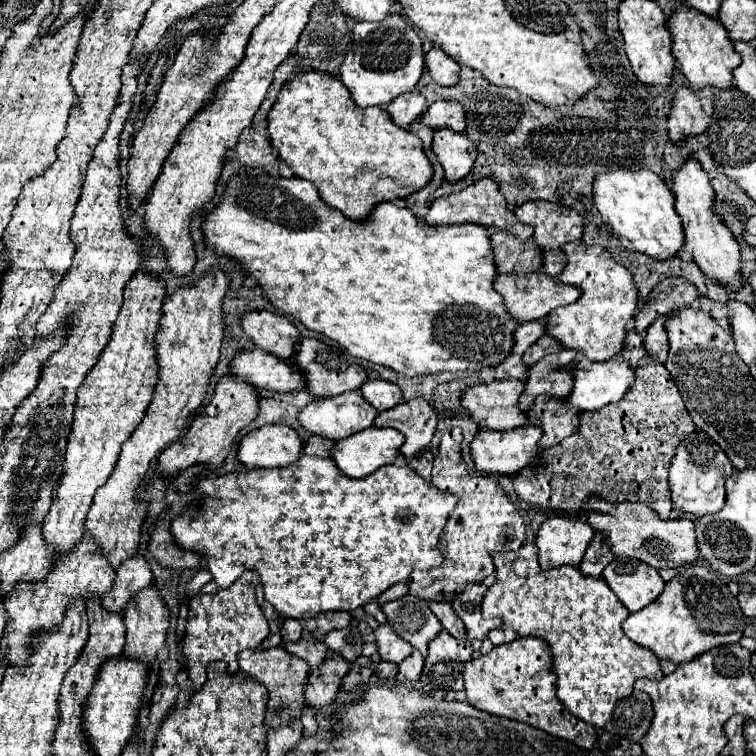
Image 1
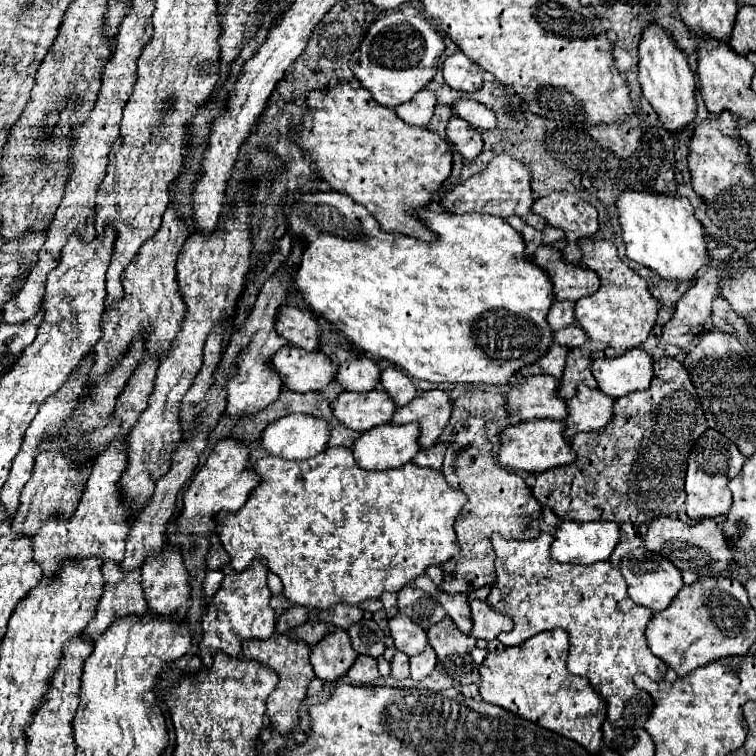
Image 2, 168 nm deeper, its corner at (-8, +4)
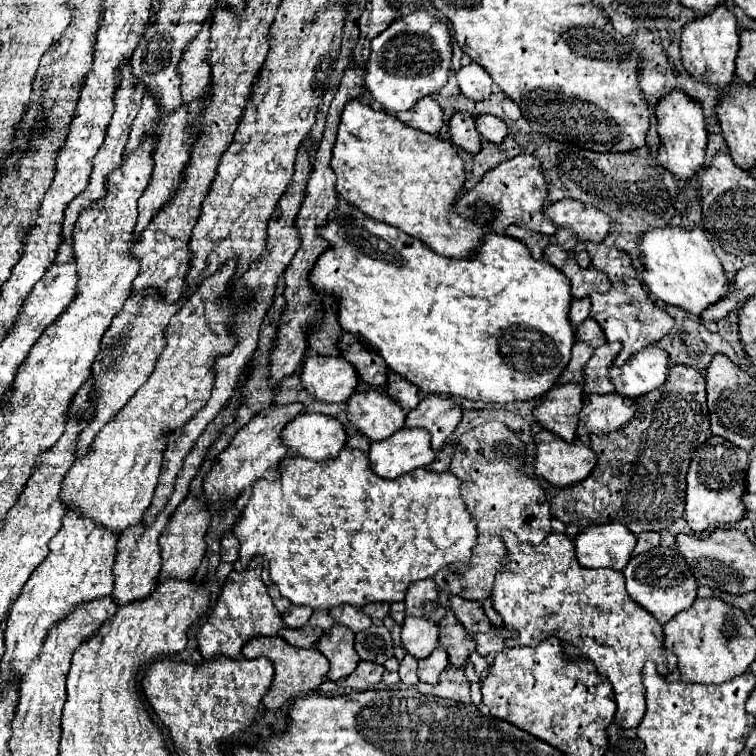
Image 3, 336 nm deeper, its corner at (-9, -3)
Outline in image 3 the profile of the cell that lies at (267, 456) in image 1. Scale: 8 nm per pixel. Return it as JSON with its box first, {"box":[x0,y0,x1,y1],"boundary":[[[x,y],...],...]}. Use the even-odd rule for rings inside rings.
{"box":[280,414,348,460],"boundary":[[[298,414],[284,426],[280,436],[288,452],[310,460],[338,456],[348,438],[344,426],[336,418],[324,414]]]}

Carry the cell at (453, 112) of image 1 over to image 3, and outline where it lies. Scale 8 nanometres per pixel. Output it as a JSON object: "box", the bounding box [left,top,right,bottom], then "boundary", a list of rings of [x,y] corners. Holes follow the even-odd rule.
{"box":[476,114,506,142],"boundary":[[[480,114],[476,116],[476,128],[488,142],[502,142],[506,136],[506,124],[498,116],[492,114]]]}

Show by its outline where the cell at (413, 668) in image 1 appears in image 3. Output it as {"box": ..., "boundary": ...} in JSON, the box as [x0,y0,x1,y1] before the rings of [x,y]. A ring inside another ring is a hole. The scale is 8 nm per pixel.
{"box":[418,648,448,684],"boundary":[[[436,648],[428,658],[418,660],[418,678],[420,678],[420,682],[436,684],[440,672],[446,666],[448,666],[448,654],[444,652],[444,648]]]}

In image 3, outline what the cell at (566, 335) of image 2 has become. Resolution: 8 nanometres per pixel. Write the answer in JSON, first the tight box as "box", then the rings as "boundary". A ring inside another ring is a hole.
{"box":[576,318,606,348],"boundary":[[[586,318],[578,328],[576,328],[576,342],[584,342],[592,348],[598,348],[606,342],[604,332],[600,326],[596,326],[596,322],[592,322],[590,318]]]}

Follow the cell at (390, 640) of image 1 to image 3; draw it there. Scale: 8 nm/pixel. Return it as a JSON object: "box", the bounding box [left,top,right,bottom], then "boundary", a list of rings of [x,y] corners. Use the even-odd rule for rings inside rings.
{"box":[402,618,438,660],"boundary":[[[406,618],[402,626],[402,646],[416,660],[426,658],[438,646],[438,626],[424,618]]]}

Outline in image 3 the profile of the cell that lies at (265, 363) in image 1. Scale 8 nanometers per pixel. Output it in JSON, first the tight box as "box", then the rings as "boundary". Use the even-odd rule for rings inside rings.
{"box":[300,350,358,402],"boundary":[[[308,350],[304,354],[300,380],[304,390],[322,402],[346,402],[358,386],[358,376],[352,364],[344,358],[326,358]]]}

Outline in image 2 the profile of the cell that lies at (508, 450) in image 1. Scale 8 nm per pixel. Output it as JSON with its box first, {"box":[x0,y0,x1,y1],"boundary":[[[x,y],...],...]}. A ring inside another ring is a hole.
{"box":[499,419,575,473],"boundary":[[[533,419],[503,431],[503,445],[499,451],[499,463],[513,471],[529,471],[529,473],[545,473],[553,467],[561,467],[575,461],[575,453],[567,439],[563,437],[565,421],[553,419]]]}

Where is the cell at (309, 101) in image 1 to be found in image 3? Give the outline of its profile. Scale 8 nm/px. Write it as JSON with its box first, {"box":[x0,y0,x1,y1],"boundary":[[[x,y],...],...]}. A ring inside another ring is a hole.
{"box":[330,100,494,258],"boundary":[[[350,100],[342,110],[338,138],[334,144],[330,164],[336,172],[336,192],[346,202],[356,206],[370,218],[396,226],[402,232],[418,238],[440,256],[466,258],[468,254],[472,254],[472,250],[476,250],[482,244],[482,236],[486,234],[484,228],[494,216],[494,210],[480,200],[475,202],[478,206],[478,216],[472,220],[462,218],[452,210],[456,194],[460,192],[466,180],[466,168],[464,160],[458,156],[458,150],[450,142],[440,140],[428,132],[410,128],[396,116],[386,114],[384,110],[374,110],[372,106],[362,104],[358,100]]]}

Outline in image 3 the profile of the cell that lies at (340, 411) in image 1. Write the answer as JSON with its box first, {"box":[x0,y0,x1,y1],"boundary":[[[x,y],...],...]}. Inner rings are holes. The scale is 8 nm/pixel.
{"box":[346,388,406,442],"boundary":[[[368,388],[356,392],[346,404],[350,424],[372,442],[384,440],[404,426],[406,412],[380,390]]]}

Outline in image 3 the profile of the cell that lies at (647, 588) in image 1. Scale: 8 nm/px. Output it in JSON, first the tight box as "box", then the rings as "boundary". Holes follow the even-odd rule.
{"box":[622,536,698,624],"boundary":[[[674,536],[672,540],[662,538],[656,548],[632,556],[628,566],[622,570],[626,578],[626,592],[630,594],[630,598],[636,604],[644,606],[660,624],[666,624],[678,612],[690,608],[692,602],[696,600],[696,588],[698,588],[698,582],[694,580],[684,558],[672,546],[674,546]]]}

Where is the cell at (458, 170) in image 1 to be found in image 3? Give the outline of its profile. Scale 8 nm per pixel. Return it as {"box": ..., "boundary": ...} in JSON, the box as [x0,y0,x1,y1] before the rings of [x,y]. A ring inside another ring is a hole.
{"box":[450,112,482,154],"boundary":[[[456,112],[452,118],[450,118],[450,136],[452,136],[452,142],[460,148],[464,148],[466,152],[470,154],[478,154],[482,144],[480,144],[480,132],[476,130],[474,126],[474,116],[472,114],[466,114],[466,112]]]}

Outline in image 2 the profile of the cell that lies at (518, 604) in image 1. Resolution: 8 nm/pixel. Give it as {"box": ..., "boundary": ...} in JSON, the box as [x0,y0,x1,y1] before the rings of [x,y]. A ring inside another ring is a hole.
{"box":[487,533,667,725],"boundary":[[[495,533],[491,543],[497,553],[497,583],[491,587],[487,603],[515,621],[513,631],[497,639],[513,647],[537,633],[555,627],[565,629],[571,641],[567,669],[573,675],[587,677],[595,691],[605,697],[611,725],[643,725],[653,711],[653,699],[647,691],[635,687],[633,675],[665,675],[667,665],[651,653],[645,635],[641,635],[641,625],[651,621],[653,611],[631,601],[621,571],[609,561],[595,565],[555,561],[549,553],[551,533],[541,533],[529,541],[503,539]]]}

